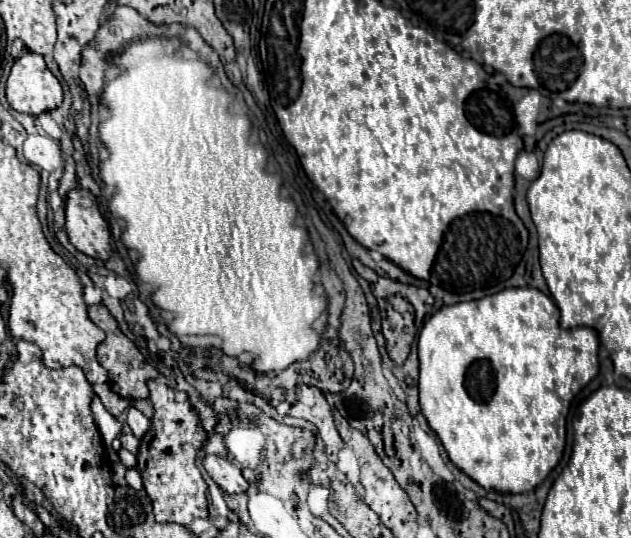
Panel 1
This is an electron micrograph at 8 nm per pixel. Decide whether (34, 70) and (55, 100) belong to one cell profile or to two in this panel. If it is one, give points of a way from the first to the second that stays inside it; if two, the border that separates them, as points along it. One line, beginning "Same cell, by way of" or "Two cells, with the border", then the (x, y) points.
Same cell, by way of (48, 93)

